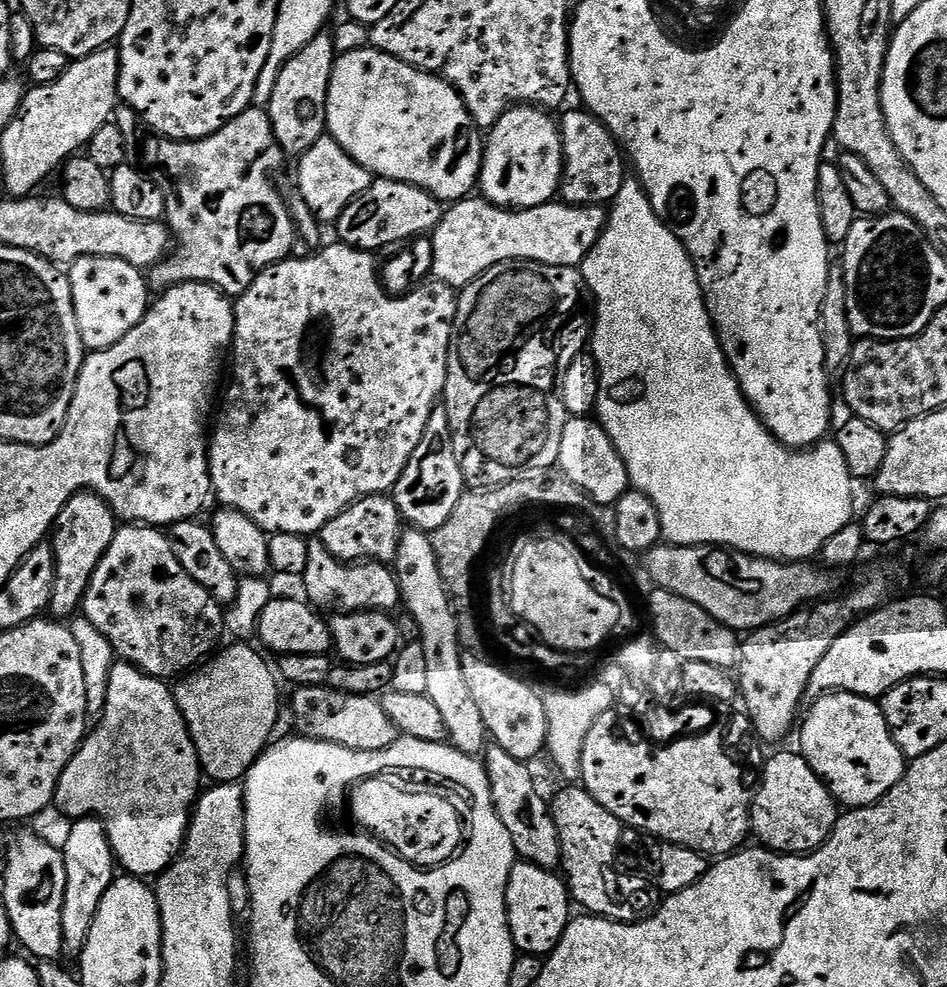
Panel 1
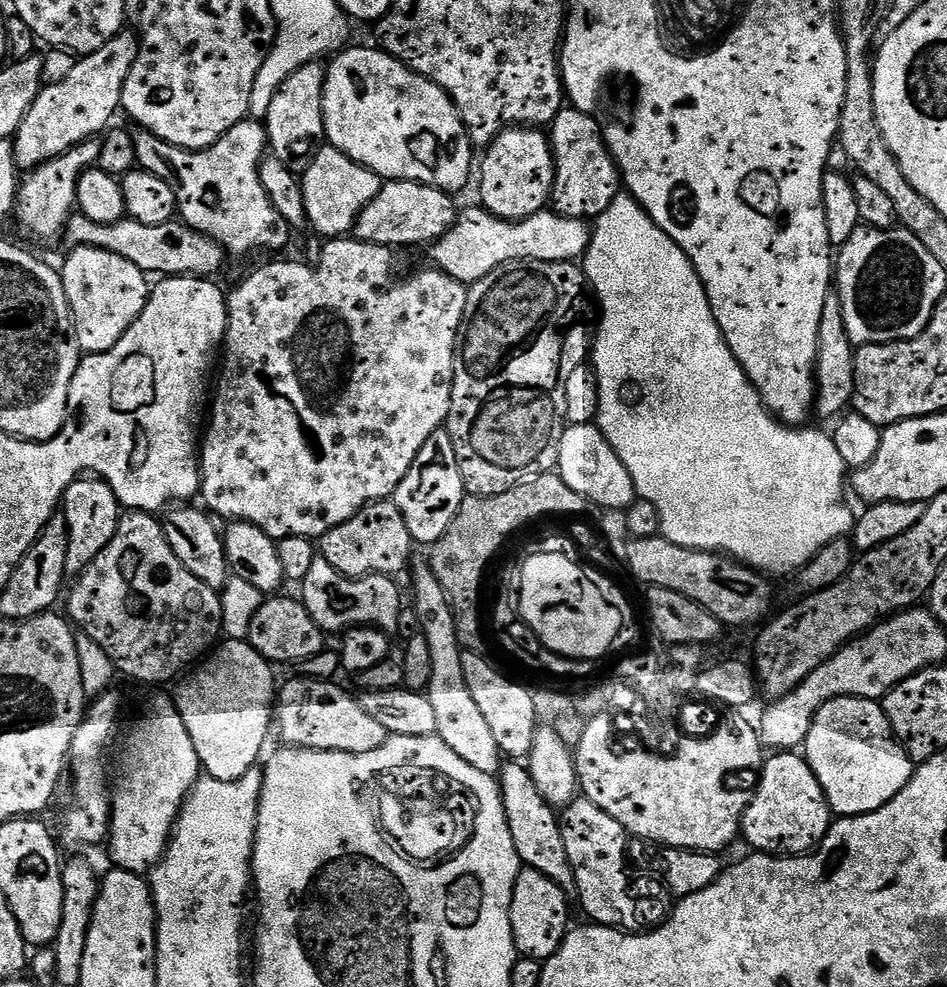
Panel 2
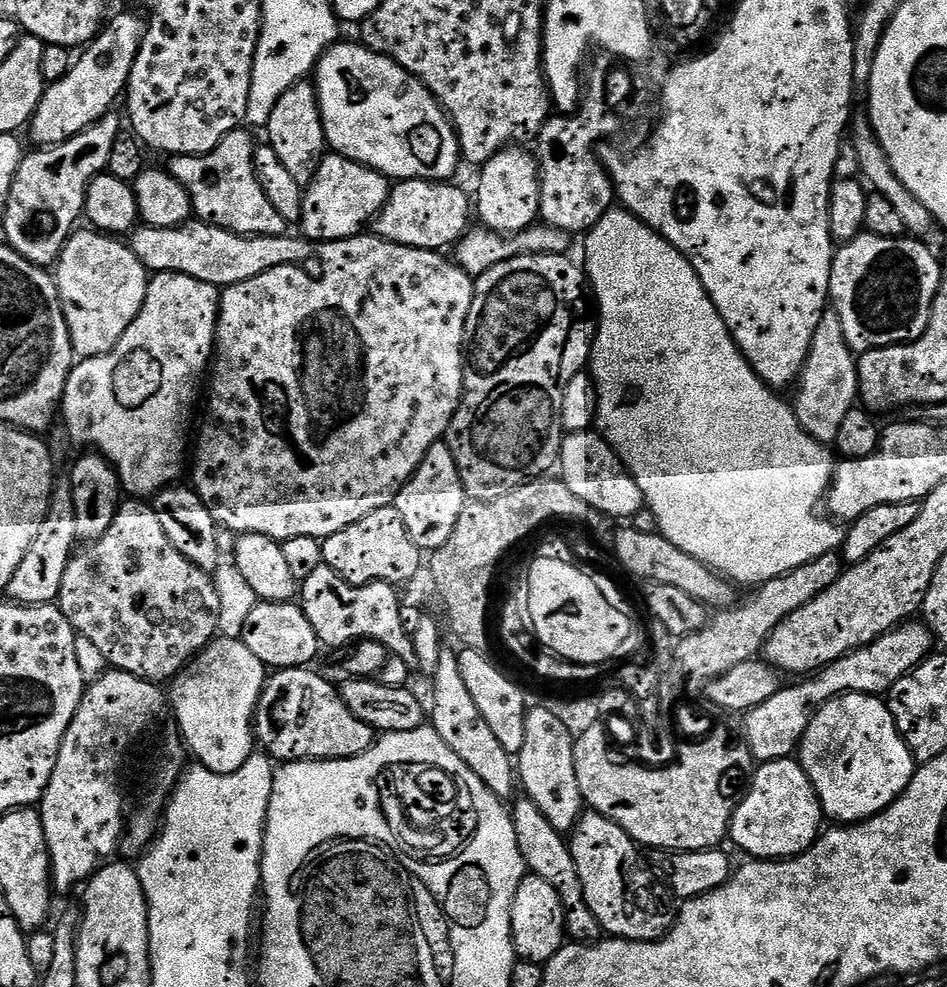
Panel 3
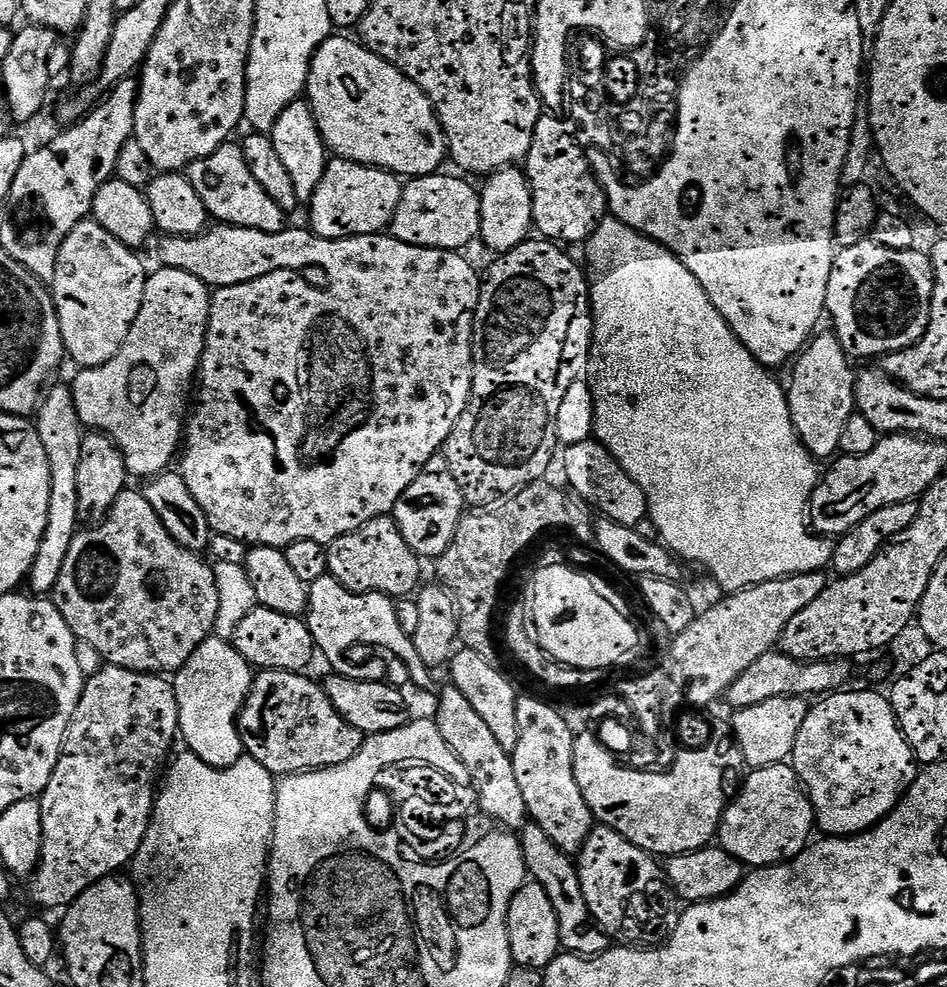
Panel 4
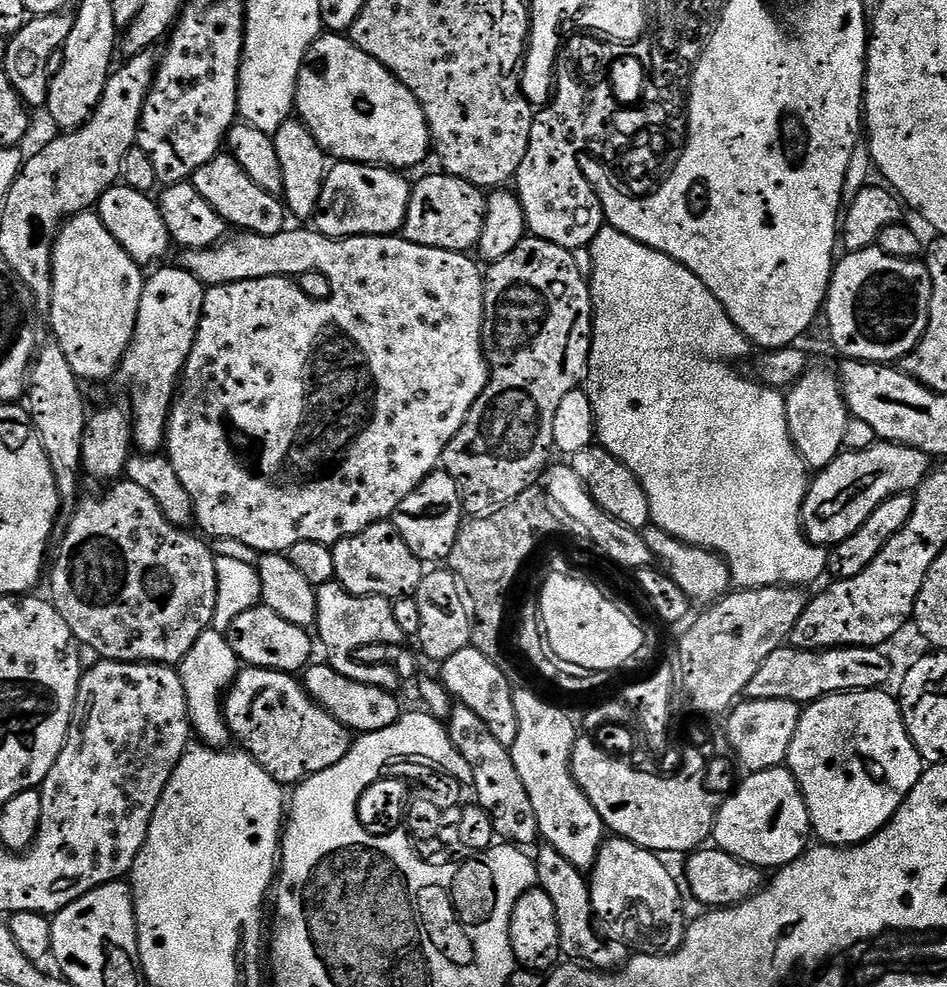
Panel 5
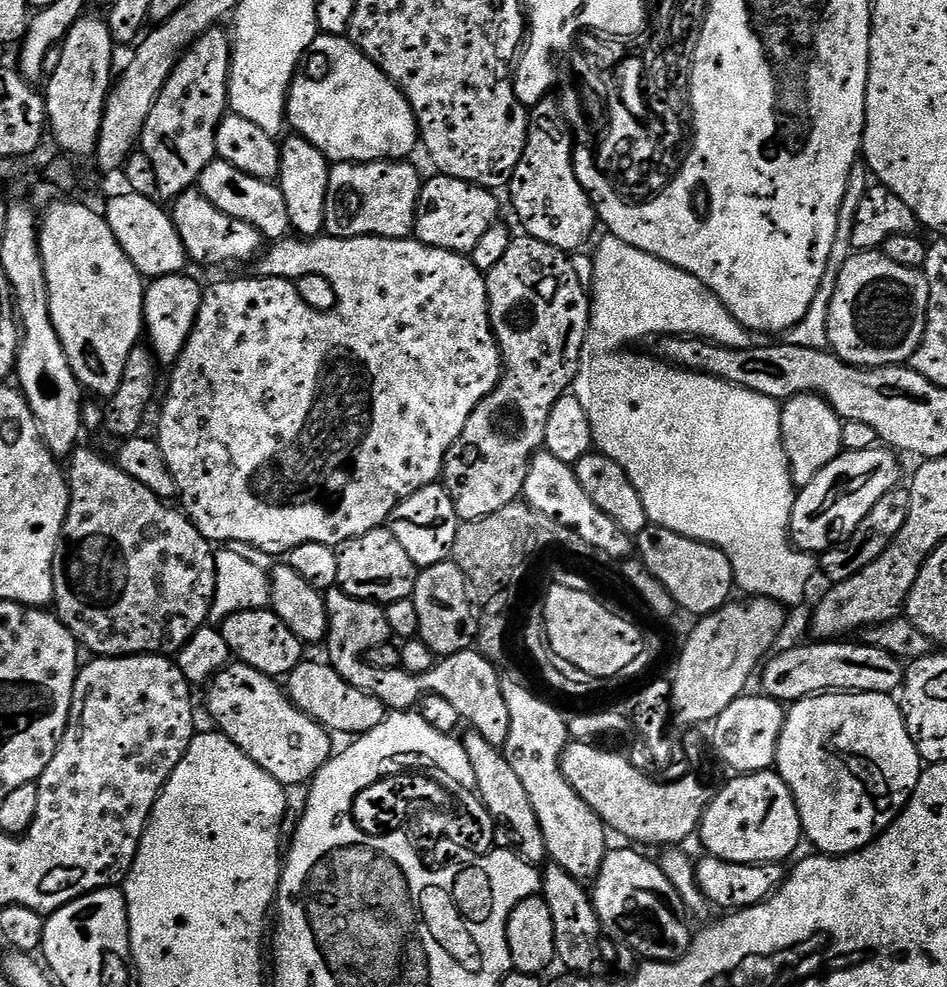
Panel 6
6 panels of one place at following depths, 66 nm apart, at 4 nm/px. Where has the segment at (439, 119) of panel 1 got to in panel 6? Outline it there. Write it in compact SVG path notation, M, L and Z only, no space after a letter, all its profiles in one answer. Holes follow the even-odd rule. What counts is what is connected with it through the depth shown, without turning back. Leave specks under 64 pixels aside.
M317 35L301 60L288 88L286 124L295 135L310 142L329 162L370 164L374 160L403 161L418 148L416 115L410 102L389 76L344 36Z

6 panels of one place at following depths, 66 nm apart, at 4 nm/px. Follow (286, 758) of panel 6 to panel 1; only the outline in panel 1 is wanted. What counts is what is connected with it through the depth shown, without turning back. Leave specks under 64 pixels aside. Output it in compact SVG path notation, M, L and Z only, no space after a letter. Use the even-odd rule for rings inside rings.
M323 684L297 687L292 696L292 712L301 733L309 738L319 738L346 746L355 752L377 752L394 746L402 734L394 726L390 714L376 696L346 694Z

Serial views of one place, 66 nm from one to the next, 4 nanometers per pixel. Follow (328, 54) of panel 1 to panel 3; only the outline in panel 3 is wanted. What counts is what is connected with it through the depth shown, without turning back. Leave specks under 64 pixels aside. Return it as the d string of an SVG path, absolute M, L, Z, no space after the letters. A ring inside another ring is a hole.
M301 82L290 86L290 90L286 90L282 98L278 98L278 106L274 106L274 114L270 114L270 122L266 125L267 132L266 143L272 147L274 154L278 154L278 158L282 158L290 175L302 186L311 184L316 176L317 164L326 155L324 123L315 83Z

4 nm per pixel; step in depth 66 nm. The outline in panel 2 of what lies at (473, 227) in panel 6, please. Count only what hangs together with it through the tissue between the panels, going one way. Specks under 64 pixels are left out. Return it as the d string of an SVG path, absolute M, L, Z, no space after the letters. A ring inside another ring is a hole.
M389 180L356 219L354 236L365 244L428 244L441 240L454 226L458 207L449 193L413 180Z

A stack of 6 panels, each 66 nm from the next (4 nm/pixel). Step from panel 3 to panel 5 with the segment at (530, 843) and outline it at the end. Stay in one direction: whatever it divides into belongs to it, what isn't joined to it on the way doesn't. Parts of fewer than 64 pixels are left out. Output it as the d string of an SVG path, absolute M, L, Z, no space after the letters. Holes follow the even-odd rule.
M547 846L541 847L540 853L535 853L536 879L538 887L550 894L550 902L554 902L554 910L558 918L558 938L560 951L569 961L591 966L596 970L616 970L621 967L622 959L612 948L604 945L604 940L592 929L594 913L592 910L592 890L587 879L582 877L581 869L570 866L558 850Z

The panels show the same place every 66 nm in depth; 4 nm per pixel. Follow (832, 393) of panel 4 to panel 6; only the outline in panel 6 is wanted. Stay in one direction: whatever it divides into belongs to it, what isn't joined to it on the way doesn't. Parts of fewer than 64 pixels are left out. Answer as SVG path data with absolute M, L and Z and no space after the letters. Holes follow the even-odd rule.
M819 394L795 396L783 401L780 410L782 422L782 446L786 450L788 465L792 468L793 483L803 486L810 483L842 451L842 426L840 415Z

